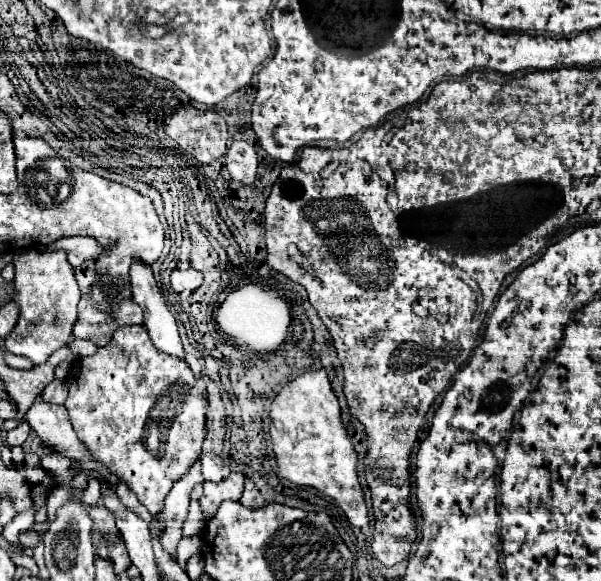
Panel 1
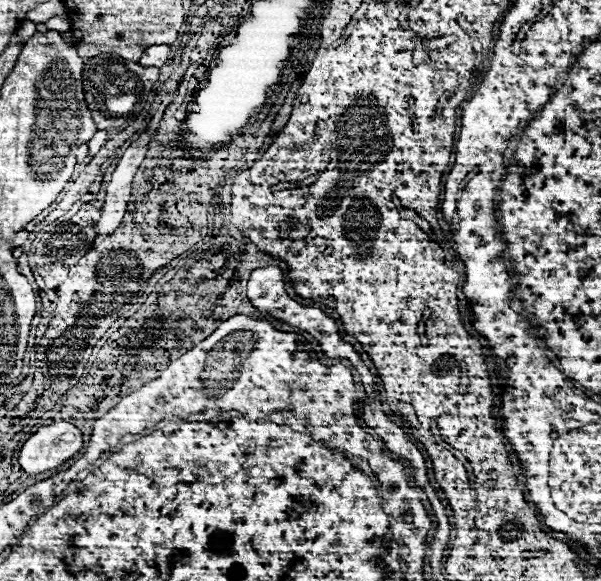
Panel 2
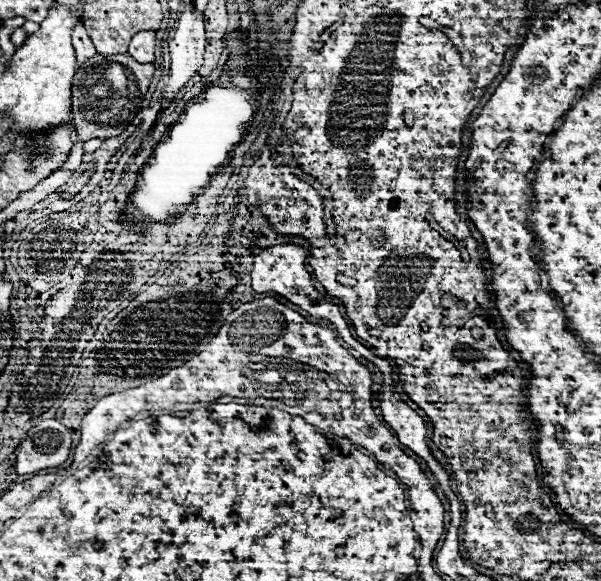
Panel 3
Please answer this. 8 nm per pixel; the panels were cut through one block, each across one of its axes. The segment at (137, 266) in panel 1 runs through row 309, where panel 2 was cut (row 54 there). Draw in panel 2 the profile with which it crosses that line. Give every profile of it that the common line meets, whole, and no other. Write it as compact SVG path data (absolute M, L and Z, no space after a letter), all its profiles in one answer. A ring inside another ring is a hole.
M154 44L154 46L148 46L144 50L144 54L140 56L138 62L142 66L156 66L156 68L160 68L168 60L168 52L170 52L170 46L166 46L166 44Z

